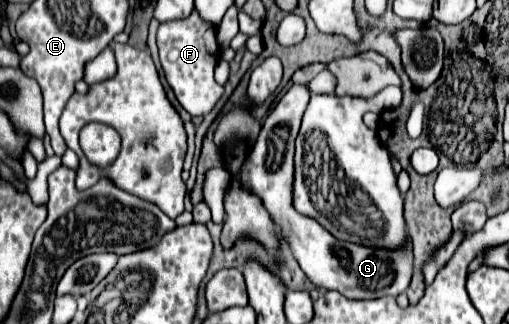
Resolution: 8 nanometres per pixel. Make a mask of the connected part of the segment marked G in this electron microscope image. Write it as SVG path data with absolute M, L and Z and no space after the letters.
M293 84L287 94L279 100L273 112L263 120L261 134L245 158L241 170L233 174L245 190L253 192L267 212L277 220L285 238L291 244L291 252L297 258L299 266L307 274L307 278L327 290L337 290L345 298L351 300L367 300L367 298L383 298L383 296L399 296L407 290L413 274L413 248L411 238L407 236L403 248L397 252L359 246L353 242L341 242L333 238L317 220L299 214L291 204L291 186L293 186L293 152L295 138L299 134L301 116L311 100L311 90L305 84Z

